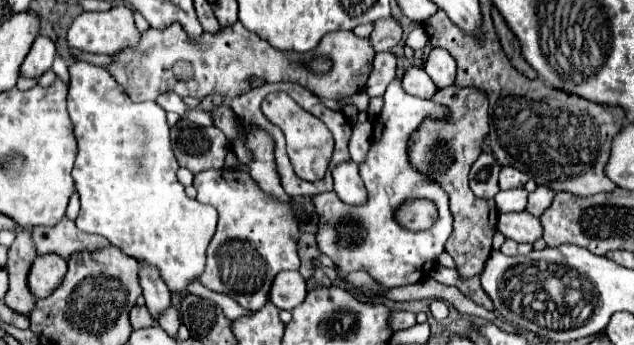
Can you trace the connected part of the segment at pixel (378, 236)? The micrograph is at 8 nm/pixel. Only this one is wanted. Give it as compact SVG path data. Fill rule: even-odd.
M392 80L386 94L384 94L384 108L374 118L374 130L372 130L372 146L368 150L366 160L360 166L362 180L368 190L368 200L362 206L346 206L340 202L340 198L334 192L316 194L312 198L314 210L318 214L318 232L316 242L322 254L332 258L332 262L338 266L338 276L344 278L348 272L354 270L366 270L378 284L378 290L370 290L366 286L352 286L352 292L360 300L374 300L382 296L384 290L416 284L430 276L432 268L438 264L438 256L444 252L444 244L452 232L452 214L448 208L448 196L442 190L440 184L432 182L418 170L410 166L406 142L410 134L422 124L424 118L442 118L446 116L446 108L414 98L406 94L400 86L400 80ZM416 198L426 198L436 204L438 218L432 224L430 230L414 232L408 228L402 228L394 214L396 210ZM418 272L418 274L414 274Z

